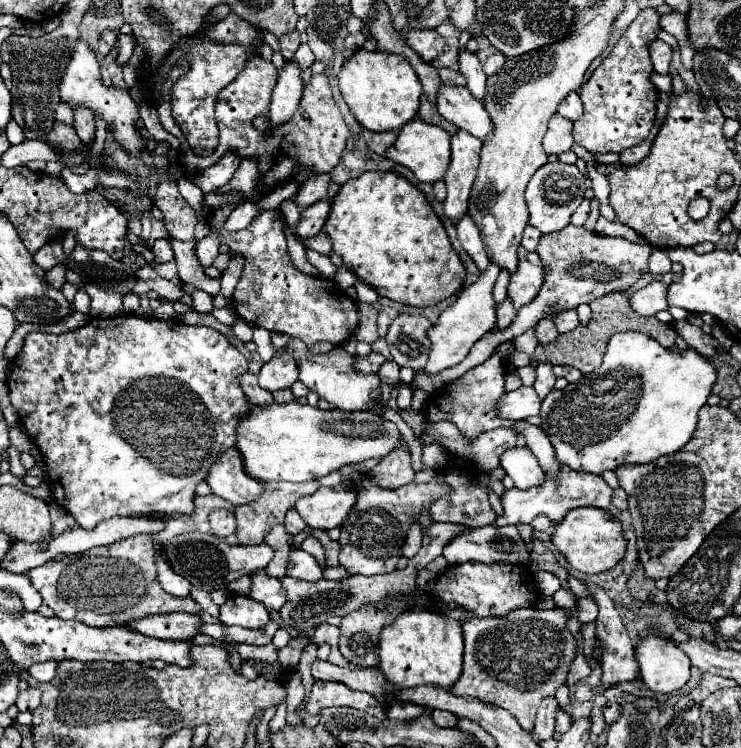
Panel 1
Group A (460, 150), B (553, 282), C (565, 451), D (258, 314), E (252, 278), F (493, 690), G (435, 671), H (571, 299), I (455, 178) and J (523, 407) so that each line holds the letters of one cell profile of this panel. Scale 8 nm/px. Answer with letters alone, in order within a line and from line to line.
A I
B H
C
D E
F
G
J

